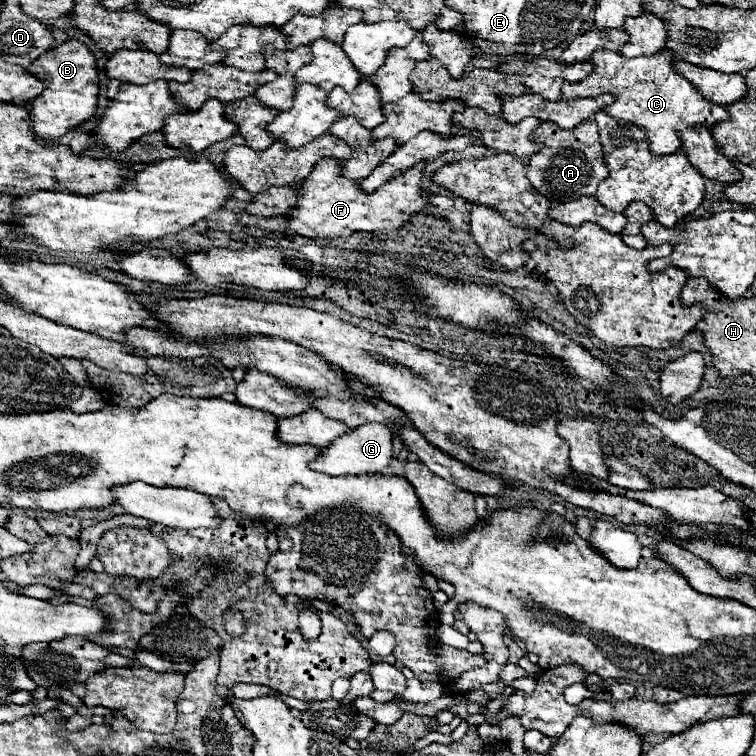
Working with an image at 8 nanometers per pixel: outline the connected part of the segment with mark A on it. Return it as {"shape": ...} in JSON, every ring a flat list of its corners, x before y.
{"shape":[[595,120,581,122,573,130,557,128,545,122,545,162,531,162,527,172,527,178,531,180,535,190,539,190,551,200,567,202,581,196,593,196,597,192,597,184,605,180,605,176,607,166,599,142,599,126]]}

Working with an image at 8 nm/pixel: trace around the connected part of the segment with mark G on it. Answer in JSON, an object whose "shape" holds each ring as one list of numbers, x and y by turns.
{"shape":[[363,424,351,434,345,434,327,448,321,450,321,456,309,466,317,472,329,476,345,476,345,474,377,474,383,472,393,462,393,432,387,424]]}

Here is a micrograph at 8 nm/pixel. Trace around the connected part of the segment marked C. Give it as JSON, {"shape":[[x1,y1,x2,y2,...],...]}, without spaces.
{"shape":[[599,48,597,52,593,52,591,62,595,68,585,80,561,86,563,98,599,96,601,92,611,92,615,96,615,102,605,110,619,120,645,128,651,152,657,156,677,152,681,148,679,134,685,128,693,126,709,128,729,118,725,106,705,100,705,96,701,96,701,92,697,92,697,88,693,88,693,84,689,84,689,80,685,80,673,68,673,54,667,50,661,50,653,56,625,58,621,56,621,52,609,52,605,48]]}

